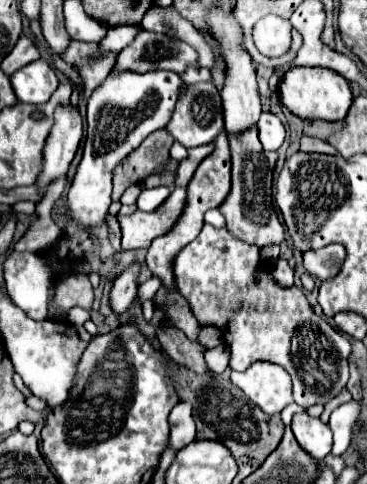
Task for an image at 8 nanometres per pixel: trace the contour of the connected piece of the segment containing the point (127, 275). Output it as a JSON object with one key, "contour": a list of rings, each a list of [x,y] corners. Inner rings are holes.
{"contour":[[[131,265],[113,283],[113,289],[109,293],[109,305],[113,313],[119,317],[129,309],[129,305],[137,297],[137,273],[139,273],[139,265]]]}

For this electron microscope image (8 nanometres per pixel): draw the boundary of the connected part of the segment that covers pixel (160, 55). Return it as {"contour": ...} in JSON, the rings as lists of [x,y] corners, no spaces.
{"contour":[[[139,25],[137,37],[117,55],[117,69],[145,73],[147,69],[167,69],[183,73],[189,65],[197,63],[197,51],[183,41],[165,33],[153,33]]]}

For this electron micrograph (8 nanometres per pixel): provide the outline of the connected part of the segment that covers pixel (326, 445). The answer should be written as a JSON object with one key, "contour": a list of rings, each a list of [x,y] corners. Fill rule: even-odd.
{"contour":[[[299,413],[293,417],[293,433],[297,443],[317,461],[325,459],[331,453],[333,435],[329,425],[325,425],[321,419],[309,417],[307,413]]]}

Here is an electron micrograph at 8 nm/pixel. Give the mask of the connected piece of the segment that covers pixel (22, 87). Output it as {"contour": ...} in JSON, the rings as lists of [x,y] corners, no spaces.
{"contour":[[[37,59],[11,75],[11,87],[21,103],[47,103],[59,81],[47,61]]]}

